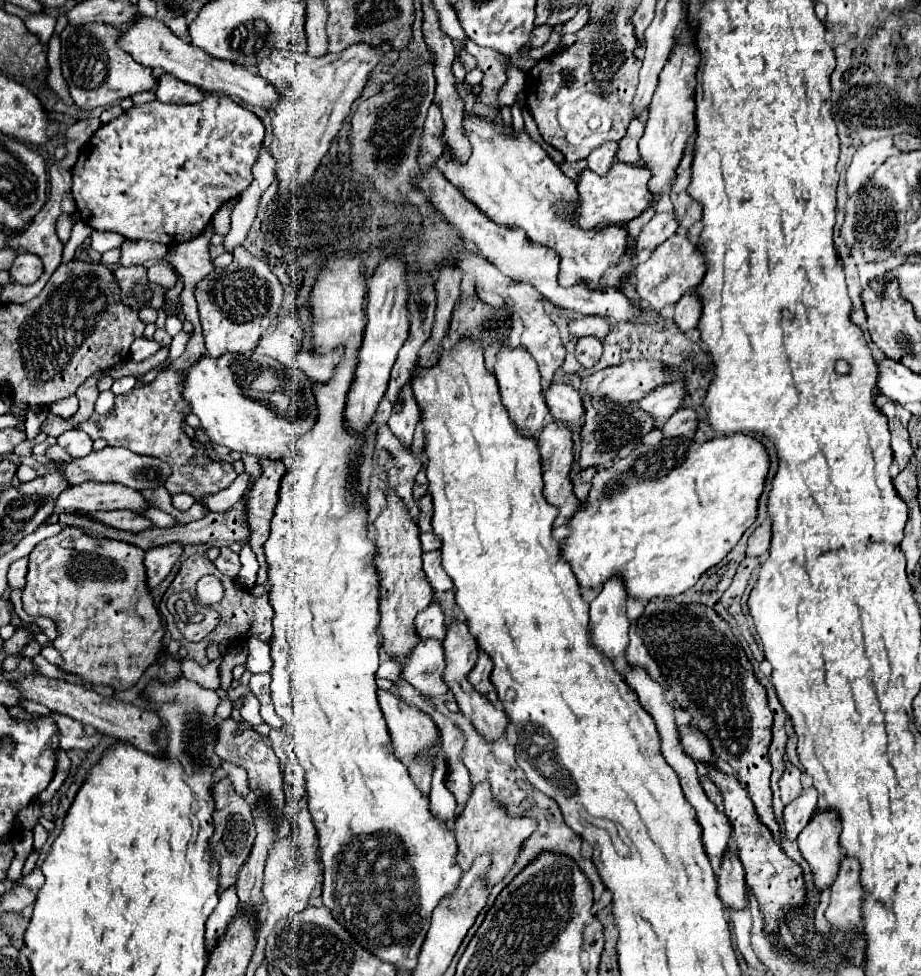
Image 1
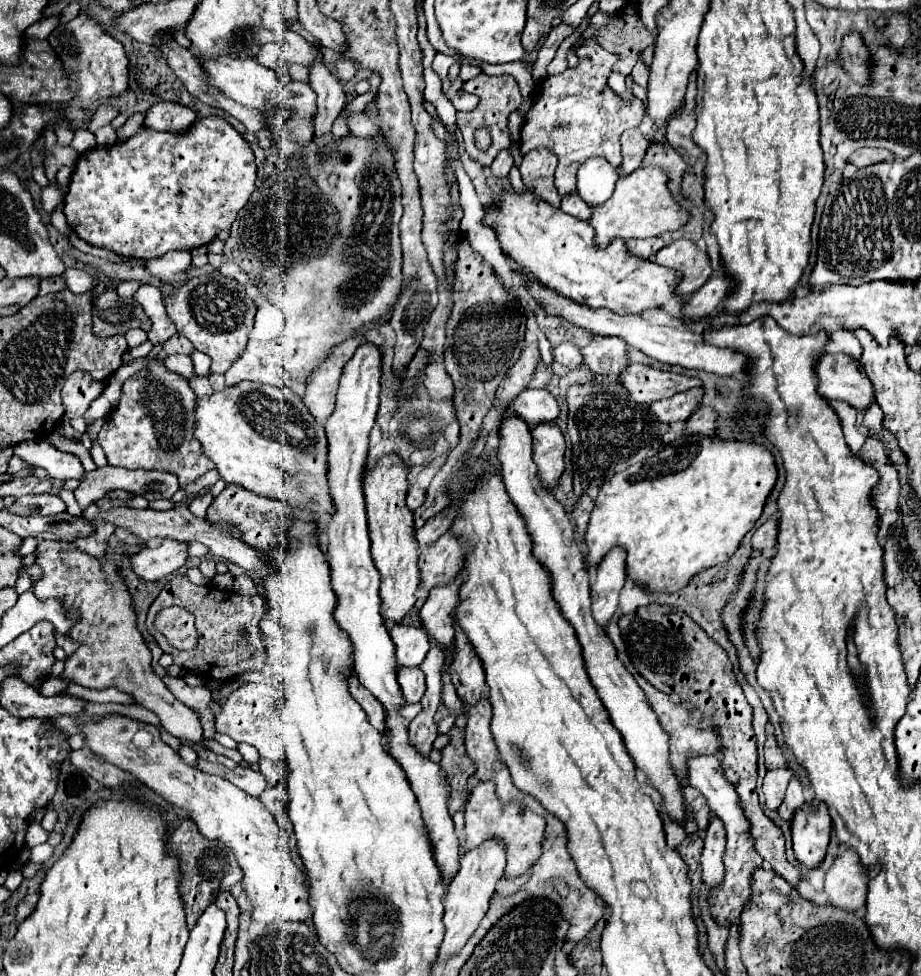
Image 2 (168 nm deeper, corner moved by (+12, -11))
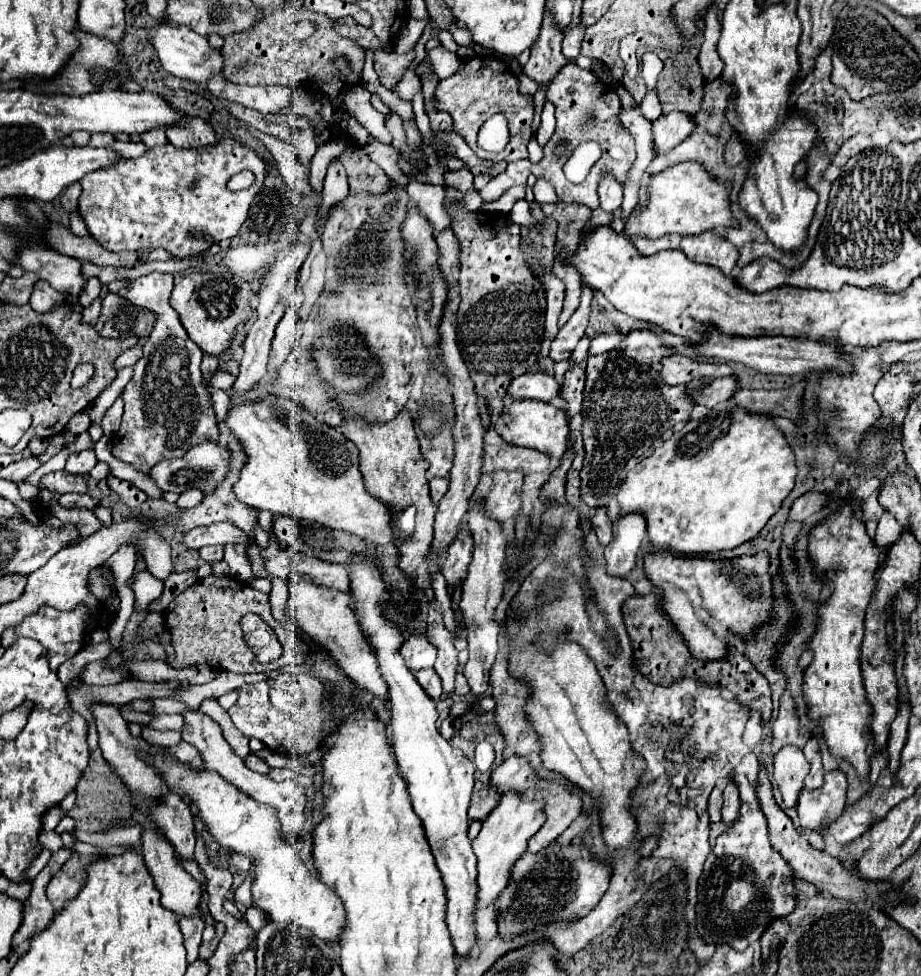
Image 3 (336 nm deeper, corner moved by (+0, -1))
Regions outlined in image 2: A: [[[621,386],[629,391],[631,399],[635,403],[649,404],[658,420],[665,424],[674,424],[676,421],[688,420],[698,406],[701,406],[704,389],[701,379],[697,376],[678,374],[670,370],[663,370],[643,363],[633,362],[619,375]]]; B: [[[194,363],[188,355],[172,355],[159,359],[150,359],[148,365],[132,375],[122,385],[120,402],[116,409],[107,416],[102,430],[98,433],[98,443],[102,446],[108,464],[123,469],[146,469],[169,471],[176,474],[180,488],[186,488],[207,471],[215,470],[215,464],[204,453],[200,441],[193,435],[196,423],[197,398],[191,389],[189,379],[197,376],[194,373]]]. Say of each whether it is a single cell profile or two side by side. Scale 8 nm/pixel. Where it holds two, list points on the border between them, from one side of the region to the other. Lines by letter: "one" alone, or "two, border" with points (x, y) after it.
A: two, border (701, 386), (695, 386), (676, 392), (671, 396), (659, 398), (650, 405)
B: two, border (163, 360), (168, 368), (178, 371), (188, 380)

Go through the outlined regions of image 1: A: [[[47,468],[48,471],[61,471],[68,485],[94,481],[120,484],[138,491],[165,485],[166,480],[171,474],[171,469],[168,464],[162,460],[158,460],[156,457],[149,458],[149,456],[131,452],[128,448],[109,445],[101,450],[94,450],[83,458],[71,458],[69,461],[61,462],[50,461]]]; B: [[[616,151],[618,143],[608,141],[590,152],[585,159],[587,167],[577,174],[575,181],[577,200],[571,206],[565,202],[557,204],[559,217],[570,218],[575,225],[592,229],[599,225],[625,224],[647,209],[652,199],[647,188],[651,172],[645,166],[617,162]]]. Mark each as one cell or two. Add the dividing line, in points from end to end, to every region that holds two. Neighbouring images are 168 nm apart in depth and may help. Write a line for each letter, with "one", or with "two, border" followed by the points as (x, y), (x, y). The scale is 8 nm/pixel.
A: one
B: two, border (616, 162), (605, 174), (597, 174), (587, 167)

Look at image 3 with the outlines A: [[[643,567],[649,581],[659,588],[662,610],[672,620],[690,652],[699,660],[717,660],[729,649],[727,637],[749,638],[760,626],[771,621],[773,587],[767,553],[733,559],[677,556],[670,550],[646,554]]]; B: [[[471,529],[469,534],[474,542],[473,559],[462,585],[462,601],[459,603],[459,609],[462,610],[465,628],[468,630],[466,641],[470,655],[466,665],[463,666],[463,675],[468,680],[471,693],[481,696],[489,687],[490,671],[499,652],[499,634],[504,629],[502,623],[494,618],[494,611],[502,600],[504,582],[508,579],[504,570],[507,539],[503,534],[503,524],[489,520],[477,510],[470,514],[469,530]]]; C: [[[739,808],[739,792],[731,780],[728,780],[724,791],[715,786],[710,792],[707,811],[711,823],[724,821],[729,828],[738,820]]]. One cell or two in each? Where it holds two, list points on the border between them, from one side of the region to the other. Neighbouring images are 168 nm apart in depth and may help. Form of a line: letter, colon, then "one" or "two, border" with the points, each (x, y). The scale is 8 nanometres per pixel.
A: one
B: one
C: two, border (723, 791), (720, 809), (721, 820)

